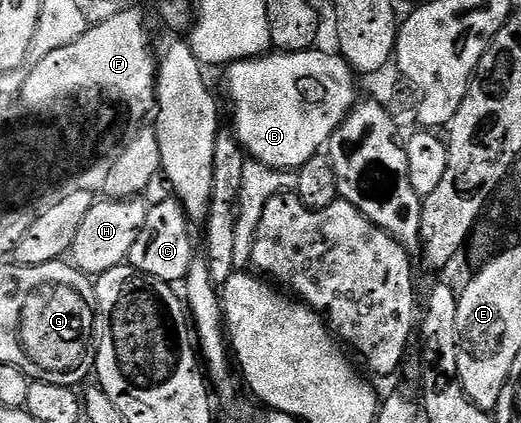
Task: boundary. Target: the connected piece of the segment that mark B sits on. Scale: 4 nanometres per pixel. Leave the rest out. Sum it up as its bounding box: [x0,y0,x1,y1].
[225,50,358,172]

